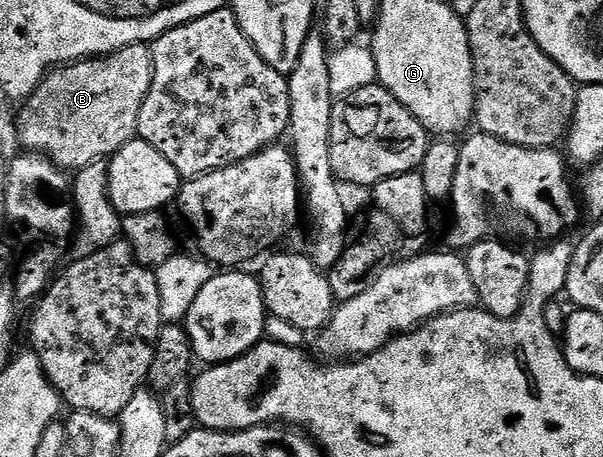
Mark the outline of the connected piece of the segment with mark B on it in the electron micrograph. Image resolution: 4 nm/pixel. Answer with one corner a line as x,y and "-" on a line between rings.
146,44
127,45
110,55
79,59
75,63
50,70
45,79
24,100
25,107
16,112
18,137
26,152
47,155
54,163
66,169
80,169
101,160
108,160
123,145
137,138
139,109
151,89
153,80
153,53

